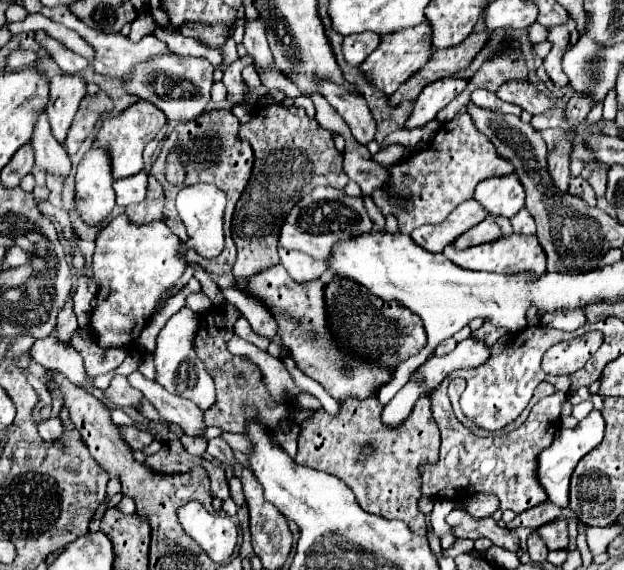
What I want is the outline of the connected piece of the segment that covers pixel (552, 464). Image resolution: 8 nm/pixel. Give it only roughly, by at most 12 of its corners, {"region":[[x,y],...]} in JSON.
{"region":[[592,410],[574,430],[562,428],[538,454],[538,482],[568,522],[576,550],[570,476],[602,442],[604,418]]}

